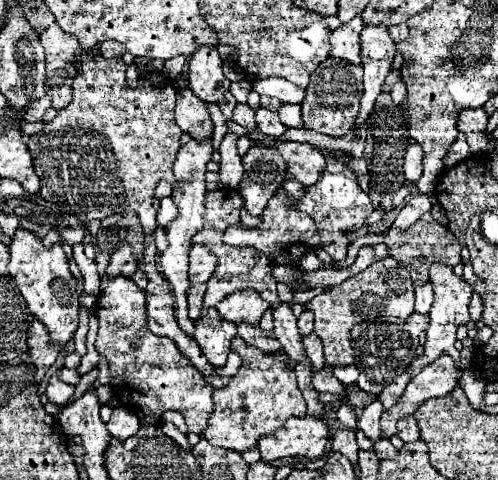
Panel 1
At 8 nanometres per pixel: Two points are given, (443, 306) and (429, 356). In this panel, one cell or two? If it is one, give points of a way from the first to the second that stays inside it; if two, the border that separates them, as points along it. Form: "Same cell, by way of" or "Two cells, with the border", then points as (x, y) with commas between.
Same cell, by way of (434, 324)

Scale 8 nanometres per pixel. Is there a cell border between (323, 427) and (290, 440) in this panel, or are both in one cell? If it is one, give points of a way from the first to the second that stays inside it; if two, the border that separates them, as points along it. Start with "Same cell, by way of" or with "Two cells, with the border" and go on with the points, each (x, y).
Same cell, by way of (307, 428), (302, 443)

